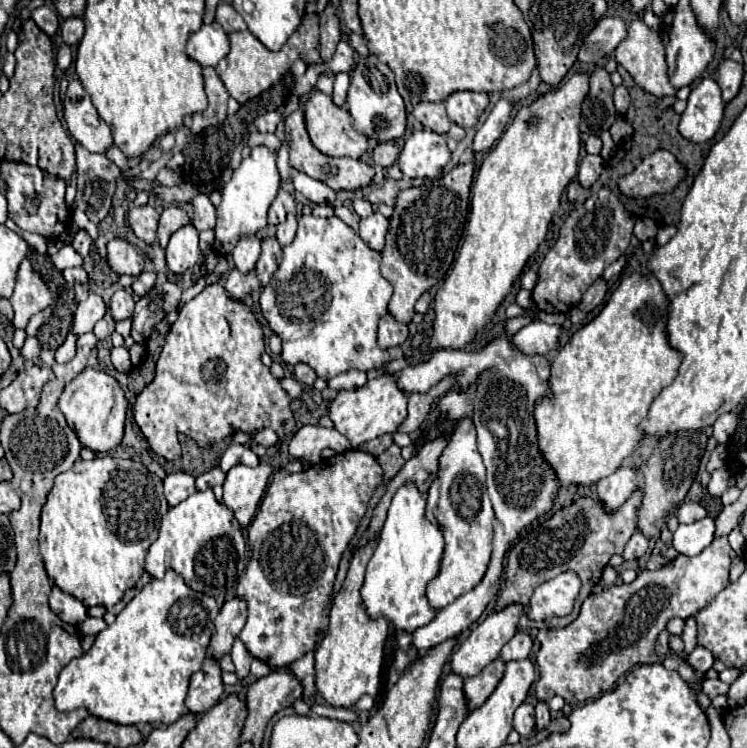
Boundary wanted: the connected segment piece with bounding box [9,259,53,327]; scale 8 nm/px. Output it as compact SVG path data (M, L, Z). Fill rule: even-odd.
M25 259L19 267L17 285L9 301L15 311L15 317L13 317L15 327L25 327L33 313L43 311L53 301L49 287L43 283L41 275L31 267L29 259Z

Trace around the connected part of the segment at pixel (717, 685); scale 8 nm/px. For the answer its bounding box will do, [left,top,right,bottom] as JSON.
[703,679,729,699]

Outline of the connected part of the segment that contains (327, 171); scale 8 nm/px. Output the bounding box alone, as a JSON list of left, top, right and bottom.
[285,107,375,191]

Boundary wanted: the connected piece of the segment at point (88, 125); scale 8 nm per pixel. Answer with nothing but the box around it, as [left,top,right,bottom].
[63,81,113,153]

